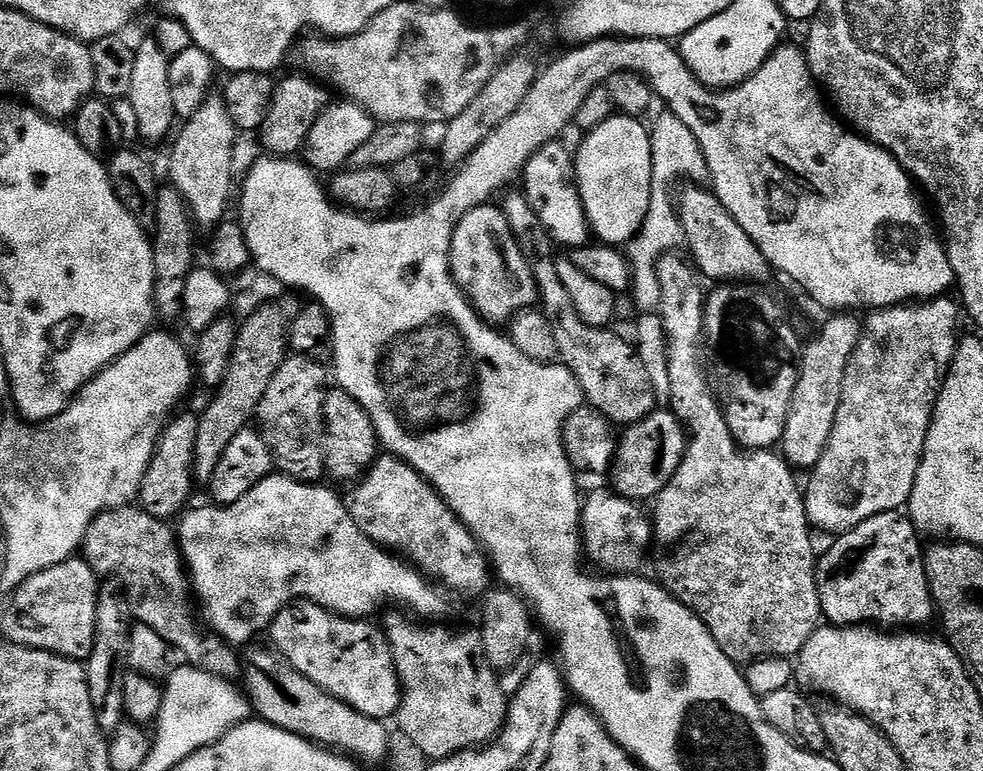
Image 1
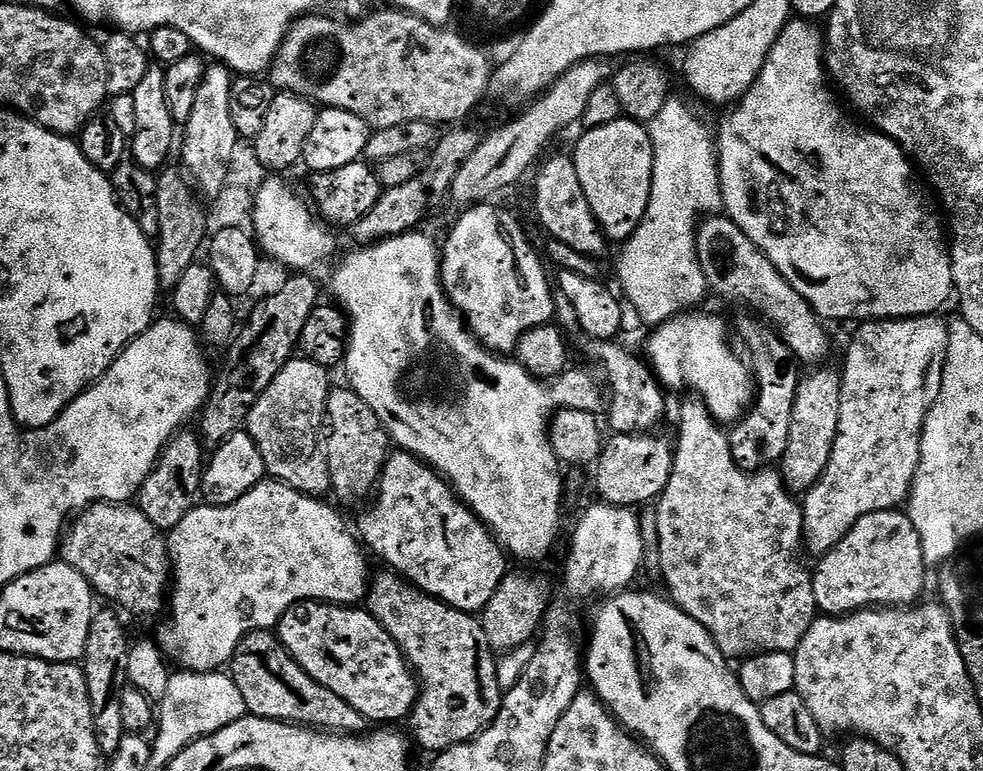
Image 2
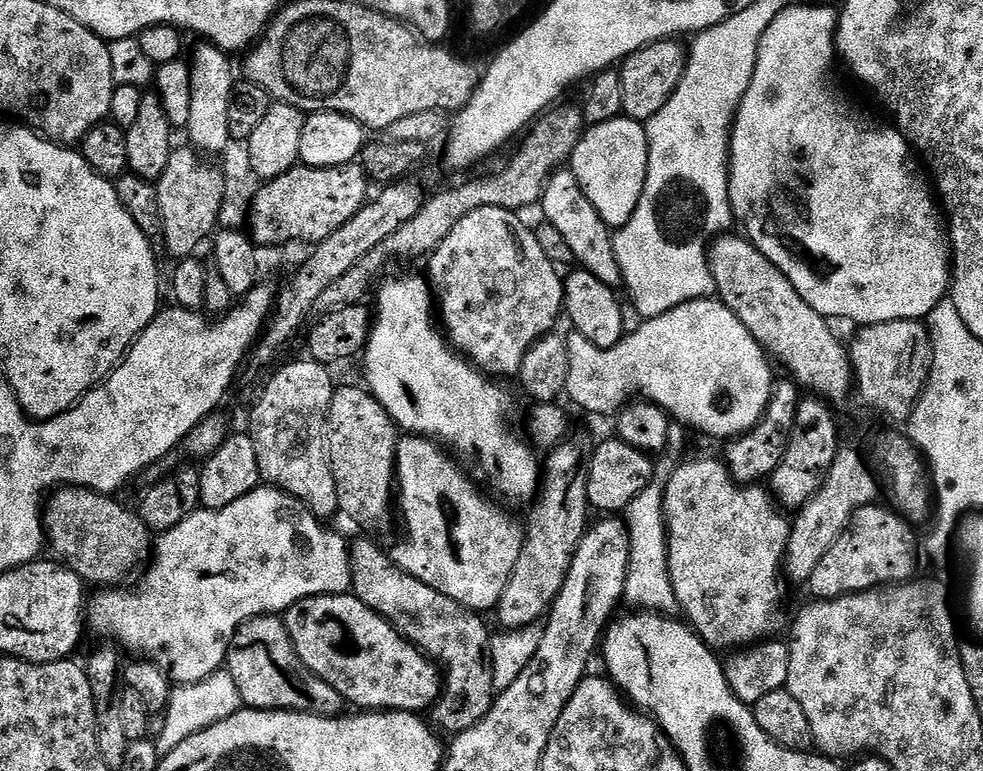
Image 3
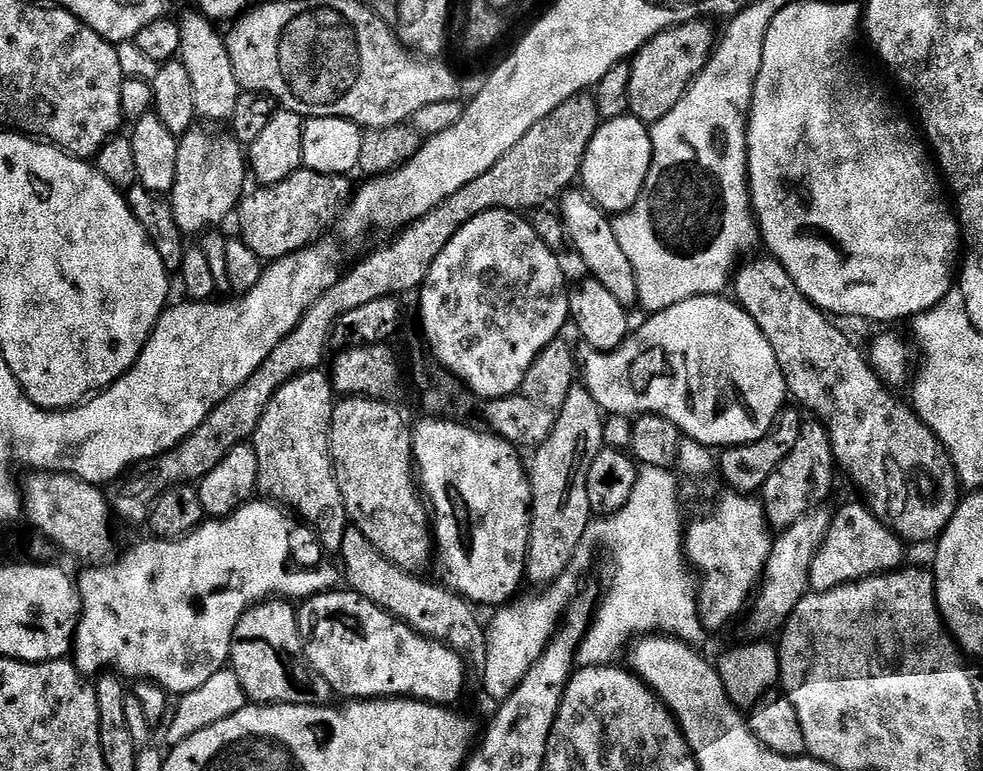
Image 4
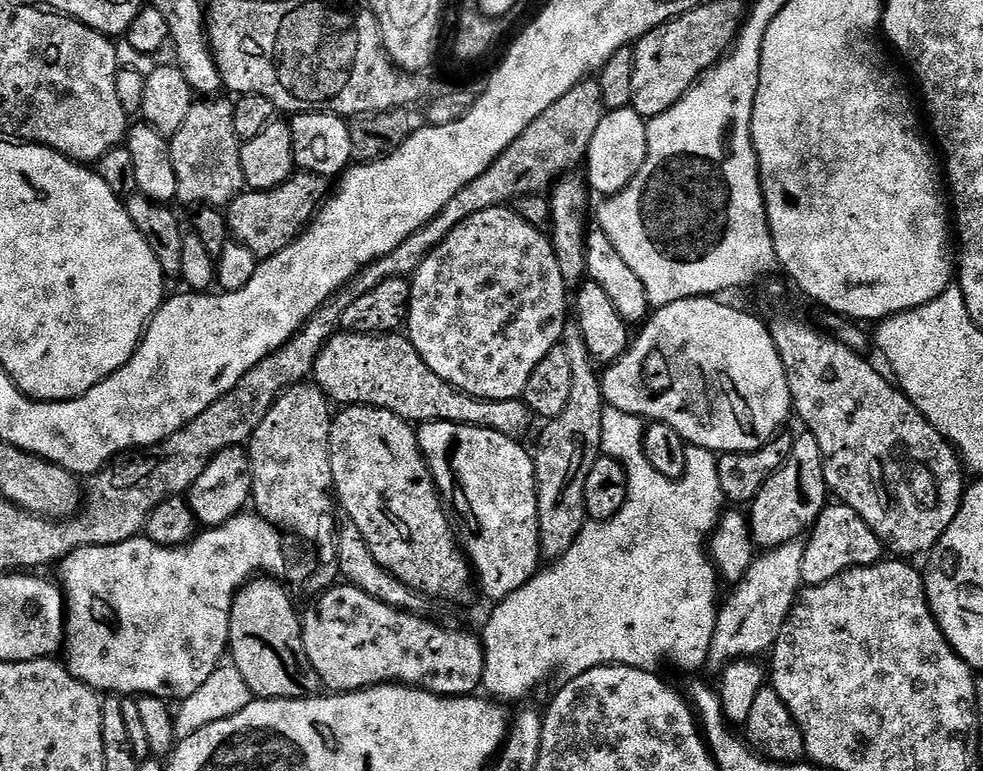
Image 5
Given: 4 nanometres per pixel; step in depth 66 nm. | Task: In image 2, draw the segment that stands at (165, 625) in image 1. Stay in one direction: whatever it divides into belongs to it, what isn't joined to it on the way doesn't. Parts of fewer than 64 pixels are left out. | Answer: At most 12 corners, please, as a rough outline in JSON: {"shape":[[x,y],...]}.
{"shape":[[131,503],[83,509],[58,549],[132,616],[166,608],[165,533]]}

